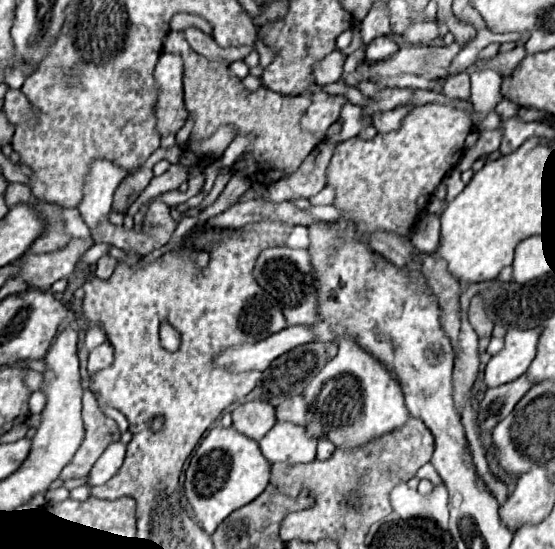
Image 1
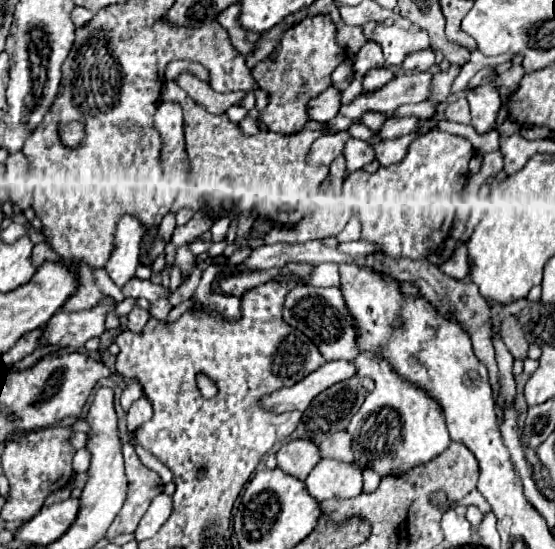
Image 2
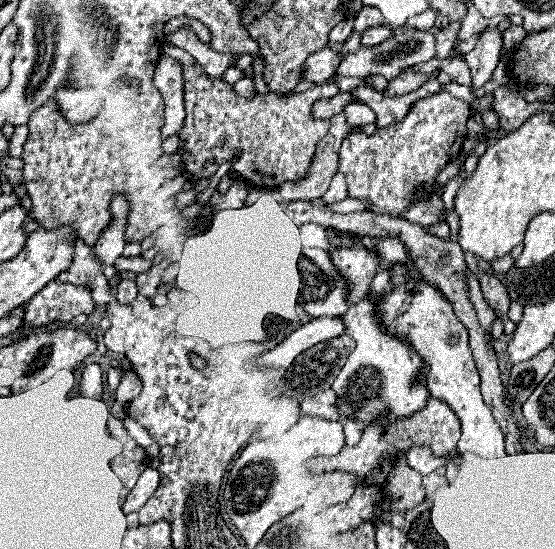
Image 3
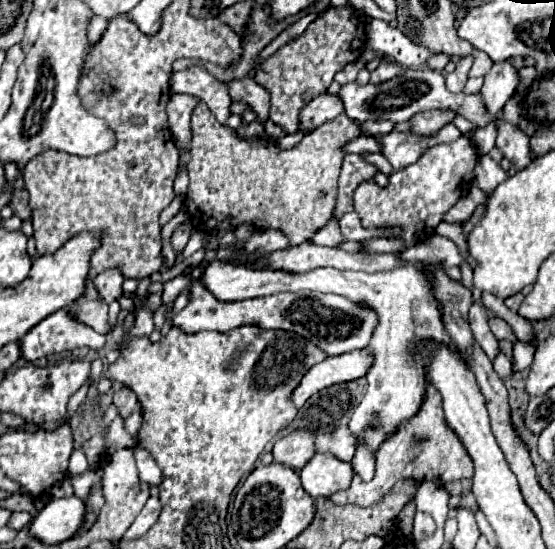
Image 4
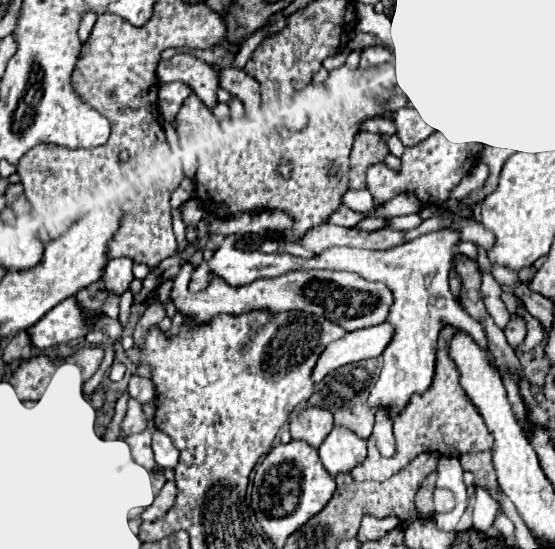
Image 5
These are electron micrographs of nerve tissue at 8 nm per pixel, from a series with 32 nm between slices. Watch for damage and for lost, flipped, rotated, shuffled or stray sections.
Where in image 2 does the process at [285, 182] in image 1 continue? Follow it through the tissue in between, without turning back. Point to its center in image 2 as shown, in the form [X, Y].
[333, 217]

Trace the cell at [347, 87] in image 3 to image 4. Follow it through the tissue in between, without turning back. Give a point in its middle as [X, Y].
[368, 128]

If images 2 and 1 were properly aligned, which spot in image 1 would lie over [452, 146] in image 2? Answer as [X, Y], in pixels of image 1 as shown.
[450, 121]

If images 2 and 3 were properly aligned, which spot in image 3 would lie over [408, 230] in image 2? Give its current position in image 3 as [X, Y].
[390, 190]

